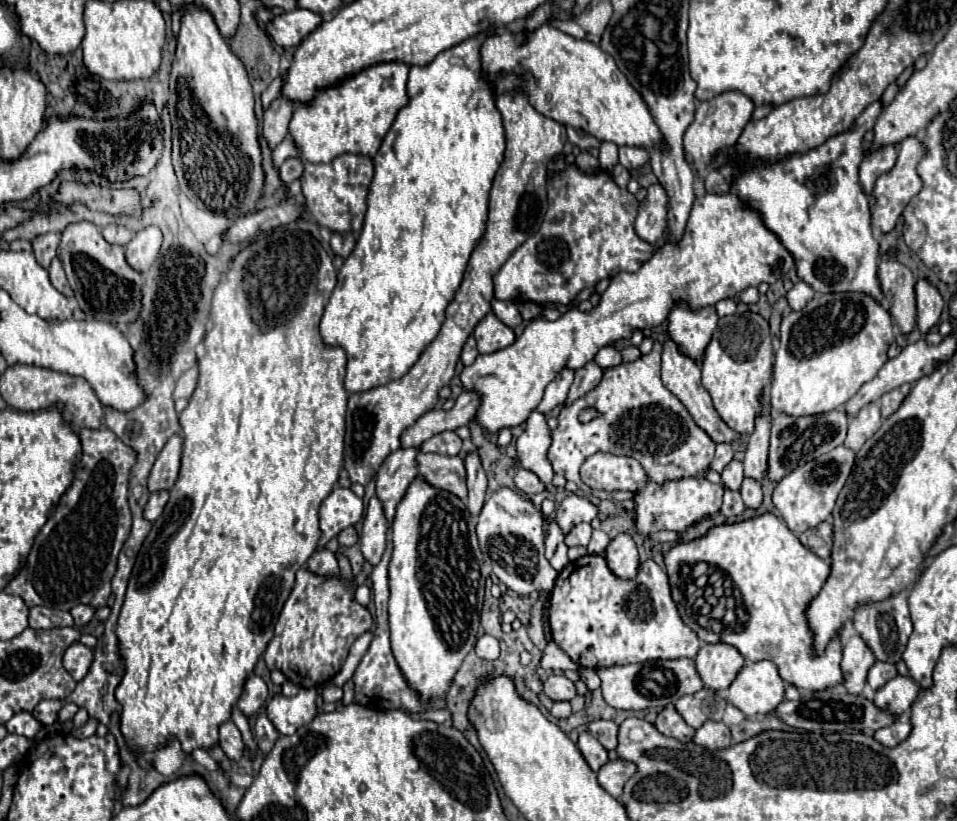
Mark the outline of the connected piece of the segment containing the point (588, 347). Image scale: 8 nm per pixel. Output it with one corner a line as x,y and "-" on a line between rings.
706,193
704,197
698,197
694,201
684,237
676,245
666,243
658,247
652,259
646,261
636,273
618,273
610,281
608,289
602,293
598,307
594,307
590,313
570,309
556,321
548,321
544,317
532,319
526,325
524,333
510,347
500,349
498,353
478,355
472,365
464,367
460,373
460,381
464,389
476,389
482,395
482,407
478,409
476,415
482,427
494,433
500,431
502,427
520,425
538,407
544,387
558,375
562,367
580,369
594,359
598,349
612,345
618,339
630,339
634,329
660,325
672,311
674,303
680,299
688,301
692,309
700,309
706,305
714,305
720,299
728,299
728,297
732,299
738,293
742,293
746,287
758,287
762,281
774,283
782,279
792,267
794,267
794,257
780,243
780,239
764,225
760,213
754,207
742,203
742,199
736,193
728,193
728,195

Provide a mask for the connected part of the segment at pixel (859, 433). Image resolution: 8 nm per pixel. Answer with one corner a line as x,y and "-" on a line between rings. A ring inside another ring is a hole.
870,403
866,405
856,417
850,419
848,425
848,437
844,441
844,445
848,449
858,451
866,439
870,439
882,425
882,417
880,417
880,407
878,403

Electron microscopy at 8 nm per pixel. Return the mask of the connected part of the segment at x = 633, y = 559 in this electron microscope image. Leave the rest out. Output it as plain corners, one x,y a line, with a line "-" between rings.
628,533
616,535
610,545
606,547
606,561
608,567
622,579
630,579
636,575
640,559
638,559
638,549

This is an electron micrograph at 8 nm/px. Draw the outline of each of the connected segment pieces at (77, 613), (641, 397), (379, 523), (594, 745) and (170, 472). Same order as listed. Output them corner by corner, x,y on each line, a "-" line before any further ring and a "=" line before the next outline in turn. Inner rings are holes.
76,605
70,615
74,617
74,627
82,627
86,623
90,623
90,619
94,617
94,607
90,605
=
654,341
654,347
648,355
640,355
636,361
616,365
614,369
604,369
602,381
592,391
582,395
570,407
562,407
558,415
558,427
552,431
548,461
552,463
552,469
556,461
564,477
574,481
586,495
600,499
612,497
612,501
630,501
634,497
630,491
586,491
586,485
580,479
580,465
586,457
598,451
636,457
646,469
650,481
658,485
662,481
676,481
682,477
700,477
710,467
716,443
694,423
682,401
662,385
660,355
662,343
-
586,407
596,409
598,417
594,417
590,423
580,423
578,415
=
374,495
366,507
366,517
362,527
362,553
366,561
372,565
378,565
378,561
382,559
382,553
386,549
386,531
388,531
388,521
382,503
=
582,731
578,735
578,749
582,751
582,755
584,755
584,759
586,759
586,763
590,765
592,771
598,771
604,763
608,763
606,749
586,731
=
174,433
170,441
166,441
164,449
156,457
156,463
148,477
148,489
160,491
160,489
172,489
172,485
178,479
180,471
180,457
182,457
182,437

